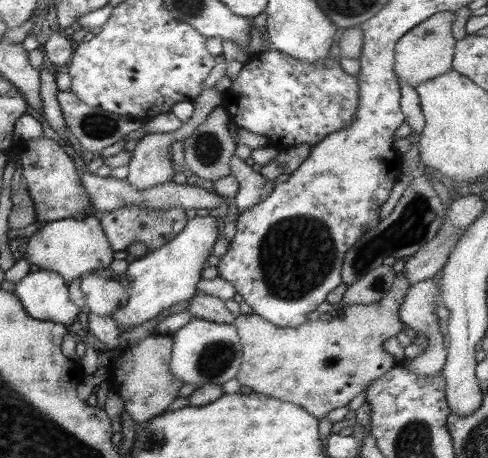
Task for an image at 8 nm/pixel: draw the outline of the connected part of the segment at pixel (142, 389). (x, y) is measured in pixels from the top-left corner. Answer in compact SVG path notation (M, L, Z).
M154 333L146 337L143 343L139 342L135 346L122 349L121 361L125 363L125 370L113 371L109 380L115 381L119 395L124 401L124 411L129 413L137 426L142 426L155 416L166 412L184 384L181 380L176 380L170 368L173 346L173 337L163 337Z

